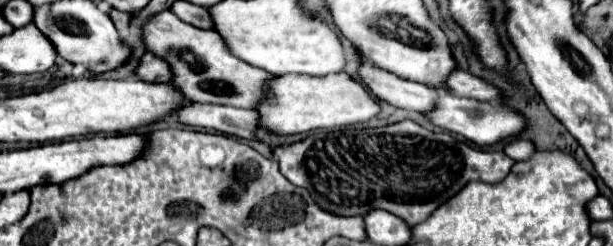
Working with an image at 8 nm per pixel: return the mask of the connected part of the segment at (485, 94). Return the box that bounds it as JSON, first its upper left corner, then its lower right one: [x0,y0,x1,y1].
[445,71,501,103]

